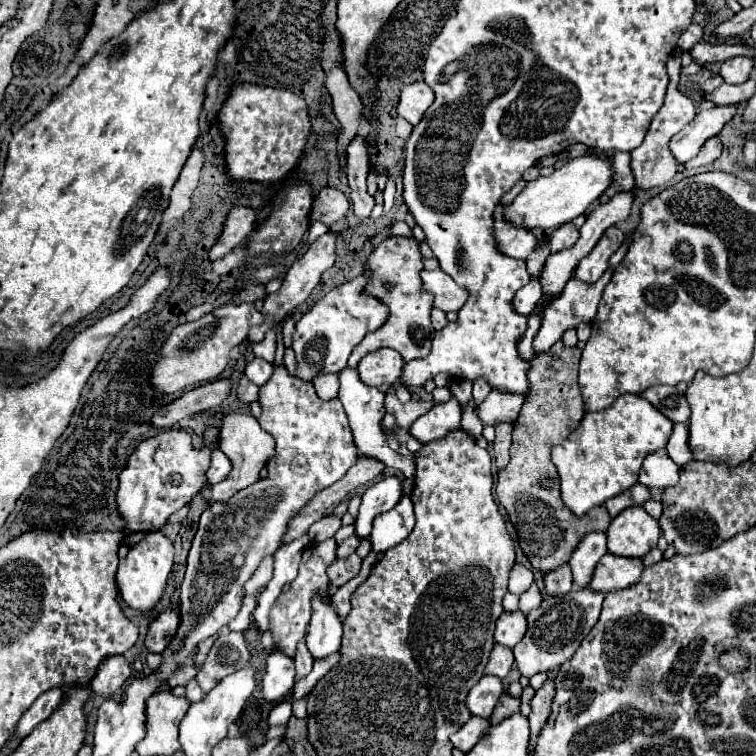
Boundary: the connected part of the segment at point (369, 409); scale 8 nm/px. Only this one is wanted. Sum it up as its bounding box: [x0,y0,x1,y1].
[338,366,414,480]

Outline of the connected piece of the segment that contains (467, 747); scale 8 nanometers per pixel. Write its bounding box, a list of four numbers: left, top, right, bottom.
[450,716,490,754]

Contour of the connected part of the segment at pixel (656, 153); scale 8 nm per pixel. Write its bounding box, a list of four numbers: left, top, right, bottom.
[630,52,696,190]

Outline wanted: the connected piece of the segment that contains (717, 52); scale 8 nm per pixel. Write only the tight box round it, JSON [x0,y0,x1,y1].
[690,42,754,66]

